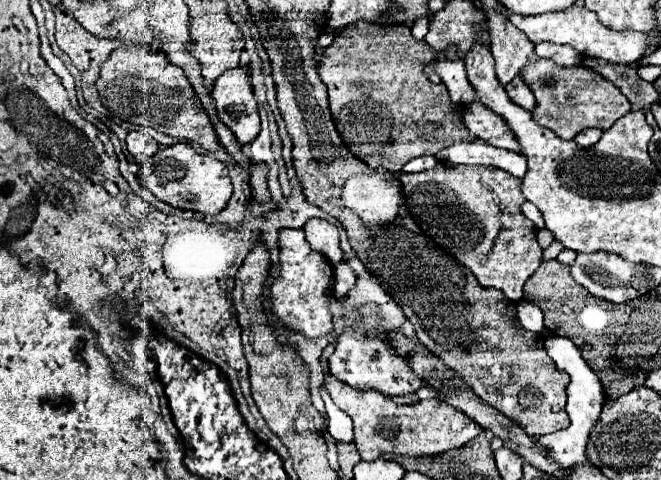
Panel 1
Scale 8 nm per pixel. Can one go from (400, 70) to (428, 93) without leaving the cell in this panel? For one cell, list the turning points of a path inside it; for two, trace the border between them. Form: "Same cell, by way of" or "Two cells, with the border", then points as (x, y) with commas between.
Same cell, by way of (417, 76)

